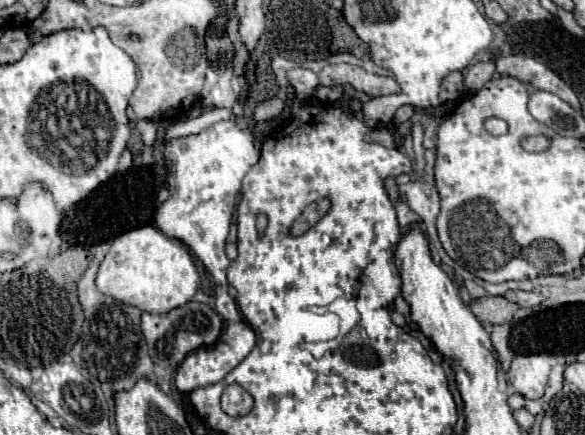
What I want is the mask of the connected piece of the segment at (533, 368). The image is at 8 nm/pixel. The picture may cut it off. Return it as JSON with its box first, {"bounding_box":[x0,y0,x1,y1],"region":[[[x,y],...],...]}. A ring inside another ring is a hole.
{"bounding_box":[506,354,550,400],"region":[[[546,354],[516,356],[512,360],[510,370],[506,372],[506,378],[514,386],[516,394],[528,400],[538,400],[544,396],[548,376],[550,376],[550,364]]]}

